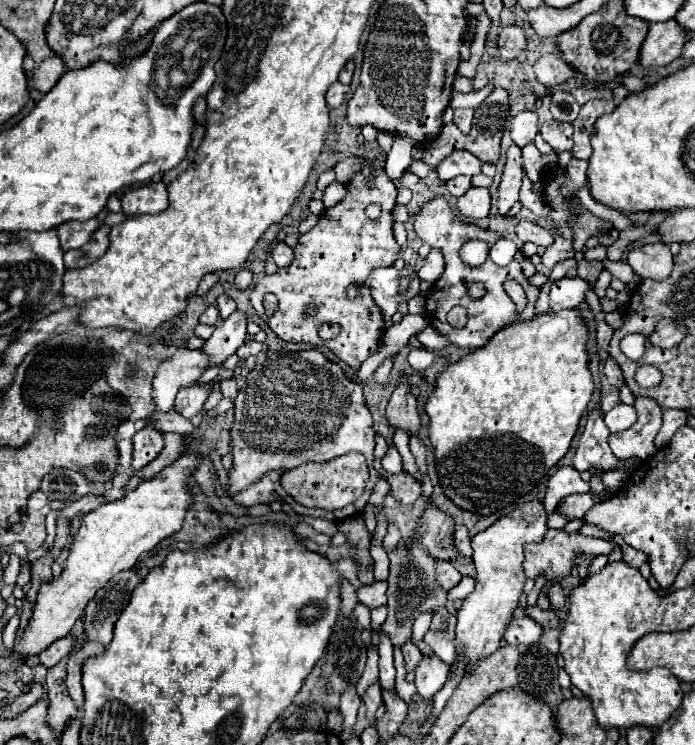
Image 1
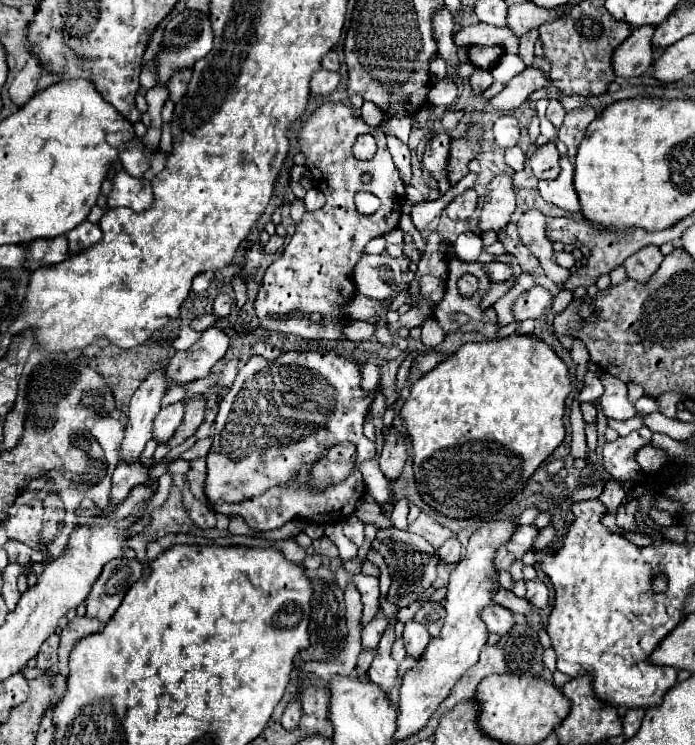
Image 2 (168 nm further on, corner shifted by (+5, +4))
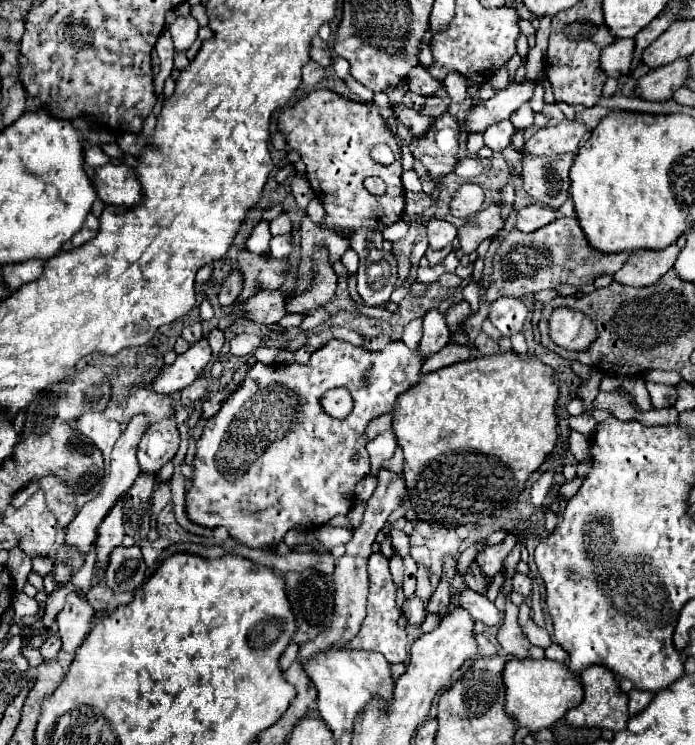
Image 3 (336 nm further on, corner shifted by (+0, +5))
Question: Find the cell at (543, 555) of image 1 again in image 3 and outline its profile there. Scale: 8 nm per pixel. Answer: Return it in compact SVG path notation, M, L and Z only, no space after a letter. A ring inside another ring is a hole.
M508 534L508 538L502 544L486 548L478 556L478 566L484 570L484 574L488 574L490 578L496 576L500 572L500 568L502 568L504 558L510 554L510 550L516 546L516 542L518 542L518 536L516 534Z

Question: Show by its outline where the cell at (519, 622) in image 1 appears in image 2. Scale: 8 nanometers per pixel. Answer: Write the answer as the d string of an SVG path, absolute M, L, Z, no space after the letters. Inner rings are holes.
M497 603L487 605L485 609L481 609L481 619L491 633L501 633L501 635L509 633L511 625L515 623L515 615L509 609L505 609Z

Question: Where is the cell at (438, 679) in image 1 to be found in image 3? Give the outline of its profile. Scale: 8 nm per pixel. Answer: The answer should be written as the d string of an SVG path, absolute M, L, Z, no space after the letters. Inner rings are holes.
M418 596L406 600L404 602L404 616L406 616L406 620L408 620L410 626L420 628L422 622L424 622L424 618L426 618L426 606L424 606L424 602Z

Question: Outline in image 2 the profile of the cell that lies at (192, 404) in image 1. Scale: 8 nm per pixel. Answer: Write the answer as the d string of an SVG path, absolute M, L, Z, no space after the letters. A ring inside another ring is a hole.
M177 401L165 409L161 409L153 421L153 435L151 439L155 439L157 443L169 443L169 439L173 437L175 429L179 427L181 419L183 419L185 407L183 401Z

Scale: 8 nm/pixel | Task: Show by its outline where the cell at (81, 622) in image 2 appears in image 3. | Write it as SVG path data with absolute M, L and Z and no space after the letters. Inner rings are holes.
M74 592L68 594L66 606L56 616L58 634L62 638L62 650L74 654L76 648L80 648L80 644L92 630L94 616L96 616L96 612L86 600L78 598Z

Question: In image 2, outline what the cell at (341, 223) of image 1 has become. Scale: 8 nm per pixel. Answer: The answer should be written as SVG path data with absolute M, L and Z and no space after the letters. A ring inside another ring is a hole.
M323 103L317 107L301 125L297 139L305 157L305 167L313 177L313 185L323 191L327 201L319 211L303 215L283 255L265 271L255 311L265 329L299 335L303 339L345 339L341 327L347 317L341 309L355 295L353 267L371 239L397 229L401 205L405 203L405 185L393 165L383 131L379 131L379 127L369 127L343 103ZM361 133L371 133L377 139L379 151L371 161L357 161L351 153L351 147ZM363 173L373 175L369 185L361 183ZM361 189L371 191L381 201L381 207L373 215L361 215L355 211L353 195ZM291 311L297 313L291 317ZM303 311L319 311L323 321L313 323Z

